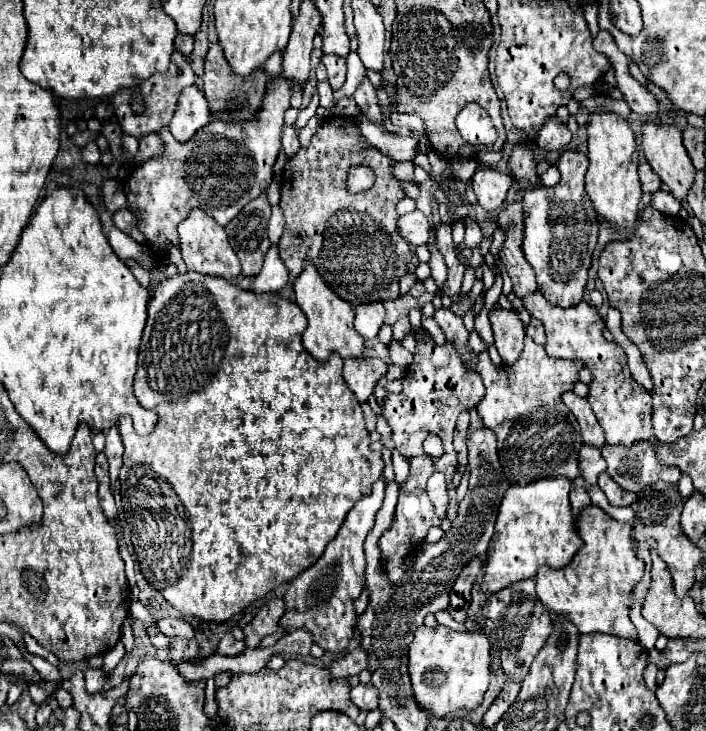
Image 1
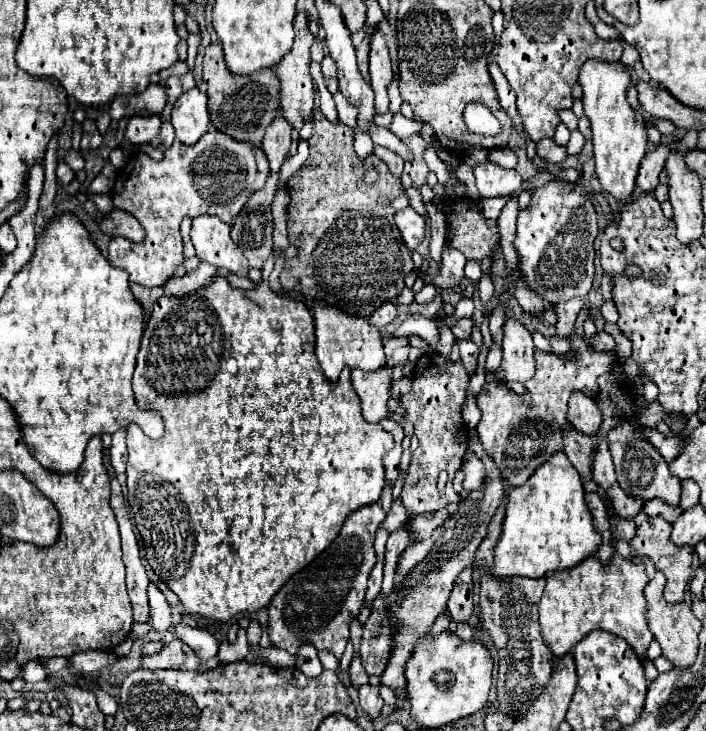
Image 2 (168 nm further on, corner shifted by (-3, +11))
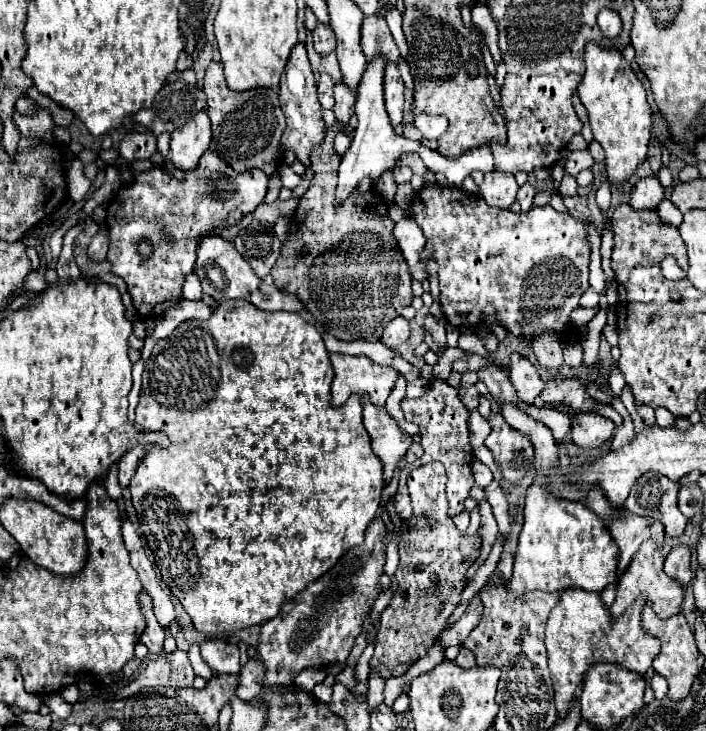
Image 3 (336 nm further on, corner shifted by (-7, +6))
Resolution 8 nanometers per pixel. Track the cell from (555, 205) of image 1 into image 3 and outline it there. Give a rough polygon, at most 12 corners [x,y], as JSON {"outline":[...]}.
{"outline":[[457,187],[407,211],[441,307],[513,335],[569,333],[587,229],[551,205],[513,217]]}

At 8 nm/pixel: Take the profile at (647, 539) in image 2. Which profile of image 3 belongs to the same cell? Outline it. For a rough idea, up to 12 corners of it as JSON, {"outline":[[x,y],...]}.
{"outline":[[645,541],[619,575],[611,615],[637,597],[661,619],[681,611],[683,585],[663,571],[669,545]]}

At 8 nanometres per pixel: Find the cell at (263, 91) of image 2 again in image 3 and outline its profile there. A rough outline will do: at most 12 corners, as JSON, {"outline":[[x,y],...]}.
{"outline":[[209,63],[211,151],[271,175],[285,129],[277,91],[227,89]]}

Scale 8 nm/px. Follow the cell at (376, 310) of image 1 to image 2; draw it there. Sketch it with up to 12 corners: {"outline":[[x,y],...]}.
{"outline":[[383,304],[369,324],[385,330],[397,320],[395,304]]}

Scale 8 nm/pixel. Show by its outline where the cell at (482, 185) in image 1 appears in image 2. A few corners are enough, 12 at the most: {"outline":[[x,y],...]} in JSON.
{"outline":[[493,162],[475,166],[481,198],[521,190],[517,170]]}

